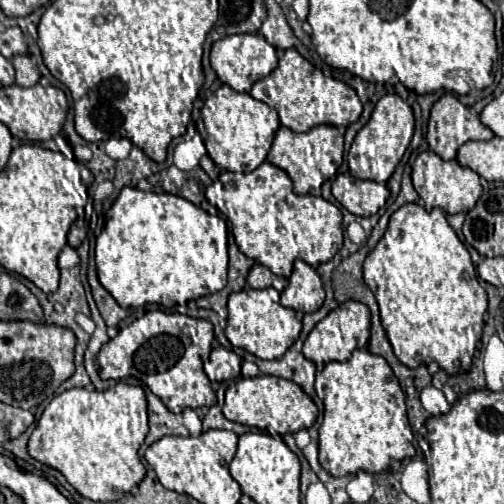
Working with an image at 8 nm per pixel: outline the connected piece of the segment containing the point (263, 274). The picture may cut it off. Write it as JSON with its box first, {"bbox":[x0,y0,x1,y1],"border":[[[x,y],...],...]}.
{"bbox":[248,264,272,288],"border":[[[254,264],[248,274],[248,284],[250,288],[268,288],[272,286],[272,272],[262,264]]]}

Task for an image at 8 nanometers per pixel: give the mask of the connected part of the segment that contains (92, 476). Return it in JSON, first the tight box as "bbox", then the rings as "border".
{"bbox":[28,382,148,500],"border":[[[118,382],[98,392],[86,388],[70,388],[46,406],[30,440],[28,454],[56,470],[90,500],[118,500],[130,492],[144,476],[138,450],[148,434],[146,396],[142,386]]]}

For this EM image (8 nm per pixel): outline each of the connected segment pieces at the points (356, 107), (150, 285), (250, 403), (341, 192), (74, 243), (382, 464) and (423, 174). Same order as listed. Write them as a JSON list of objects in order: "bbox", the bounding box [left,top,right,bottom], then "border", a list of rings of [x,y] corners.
[{"bbox":[250,48,362,132],"border":[[[288,48],[284,52],[278,66],[266,78],[258,80],[252,86],[250,96],[274,108],[280,116],[280,122],[294,132],[308,132],[310,128],[320,124],[348,126],[356,122],[362,114],[362,102],[356,90],[340,80],[326,78],[318,68],[302,58],[296,48]]]},{"bbox":[95,188,228,308],"border":[[[122,188],[110,208],[110,214],[102,234],[96,238],[95,261],[102,286],[122,308],[136,308],[142,304],[160,304],[164,308],[186,306],[188,300],[198,300],[226,286],[228,228],[224,218],[212,216],[180,196],[144,192],[140,188]]]},{"bbox":[224,376,316,434],"border":[[[256,376],[256,378],[240,378],[226,390],[224,416],[232,422],[240,422],[246,426],[256,426],[268,434],[292,434],[302,428],[310,428],[316,420],[316,406],[310,396],[292,380],[278,376]]]},{"bbox":[332,174,390,216],"border":[[[338,174],[332,182],[334,198],[356,216],[376,214],[388,200],[390,190],[386,184],[374,180],[358,180],[352,174]]]},{"bbox":[68,218,86,248],"border":[[[78,218],[72,226],[70,226],[70,232],[68,232],[68,246],[72,248],[78,248],[82,244],[82,240],[86,238],[86,223],[84,219]]]},{"bbox":[320,350,414,476],"border":[[[354,350],[346,362],[328,362],[324,376],[324,420],[320,426],[320,464],[332,476],[348,476],[358,470],[382,472],[392,462],[414,456],[414,436],[406,418],[404,392],[382,356]]]},{"bbox":[412,150,482,214],"border":[[[426,150],[420,152],[414,166],[412,166],[412,182],[418,192],[418,196],[424,200],[426,210],[432,208],[442,208],[448,214],[458,214],[458,212],[470,212],[478,198],[482,196],[482,186],[480,186],[480,176],[466,168],[460,166],[456,160],[442,160],[436,152]]]}]

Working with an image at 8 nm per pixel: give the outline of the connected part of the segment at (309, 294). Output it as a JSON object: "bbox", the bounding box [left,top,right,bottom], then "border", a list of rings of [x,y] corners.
{"bbox":[280,260,324,314],"border":[[[296,260],[288,286],[280,294],[280,304],[306,314],[318,310],[322,302],[324,302],[324,286],[318,272],[310,264]]]}

